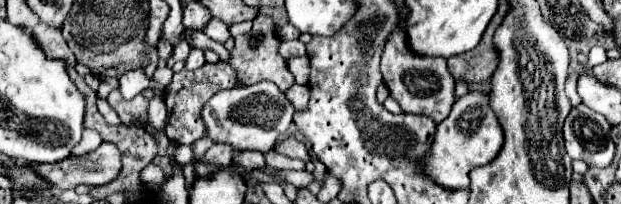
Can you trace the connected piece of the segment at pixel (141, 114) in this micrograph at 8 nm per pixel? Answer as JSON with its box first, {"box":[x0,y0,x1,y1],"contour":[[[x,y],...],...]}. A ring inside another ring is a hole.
{"box":[107,90,149,128],"contour":[[[113,90],[107,96],[107,102],[119,114],[119,118],[121,118],[123,124],[127,124],[127,126],[129,124],[139,124],[141,128],[149,126],[149,118],[147,118],[149,102],[143,96],[135,96],[133,100],[123,100],[121,94],[119,94],[119,90]]]}

